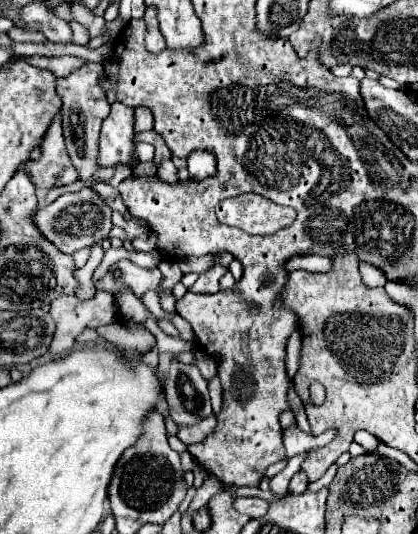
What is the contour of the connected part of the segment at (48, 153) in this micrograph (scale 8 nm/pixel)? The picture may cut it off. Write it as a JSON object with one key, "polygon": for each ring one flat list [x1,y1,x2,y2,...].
{"polygon":[[61,111,51,121,41,145,41,157,25,163,25,171,37,189,53,189,77,181,77,171,65,149]]}

